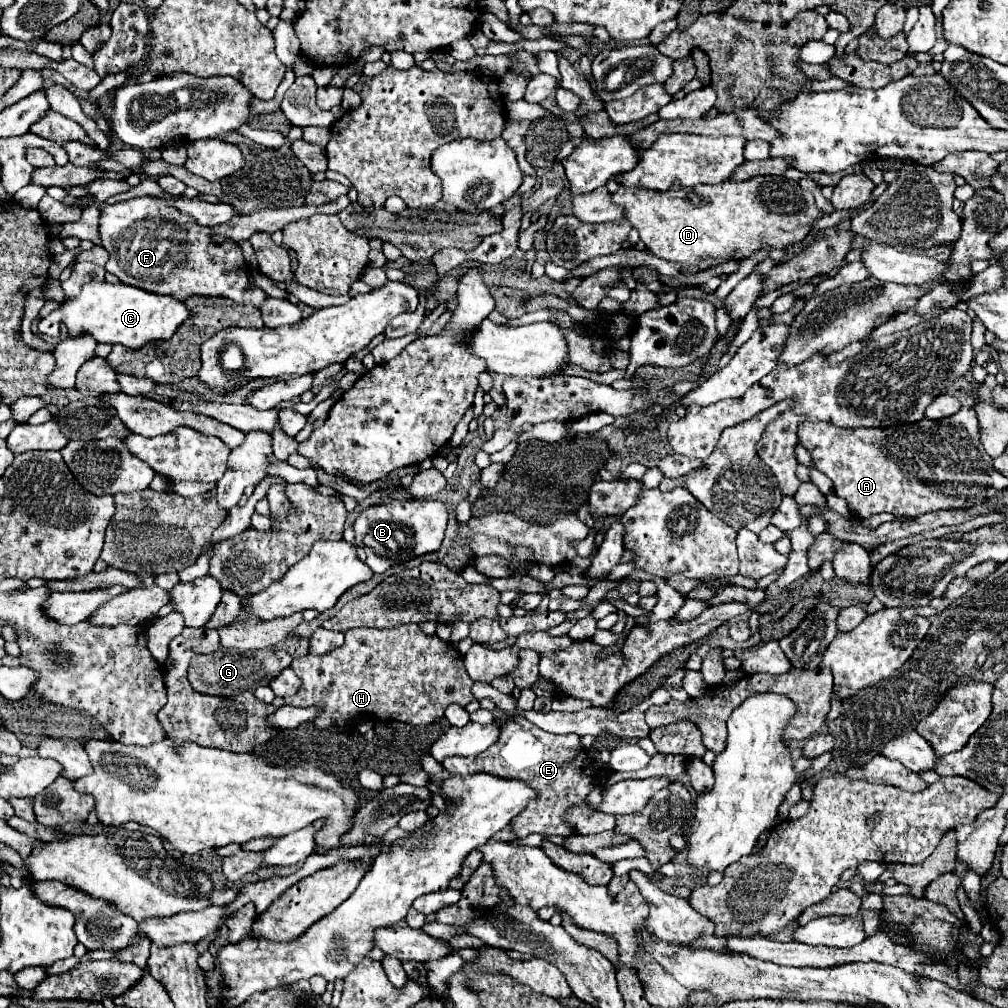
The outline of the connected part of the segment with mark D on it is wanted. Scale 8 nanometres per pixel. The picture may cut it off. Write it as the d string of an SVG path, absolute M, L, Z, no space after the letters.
M777 175L753 177L741 183L675 187L667 193L619 189L611 197L625 207L625 219L639 231L647 249L665 261L679 263L683 275L751 257L765 247L789 249L799 245L811 233L813 221L823 217L811 191Z

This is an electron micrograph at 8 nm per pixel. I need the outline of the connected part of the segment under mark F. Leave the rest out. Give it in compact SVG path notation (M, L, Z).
M135 197L127 201L117 201L113 205L105 205L99 217L99 241L101 247L109 251L109 261L105 269L115 275L121 283L139 287L143 291L155 295L171 295L179 301L185 301L193 293L201 295L219 295L229 297L239 303L251 303L261 307L265 301L265 293L257 287L249 287L249 275L243 271L245 259L239 245L211 245L211 237L207 237L209 227L197 225L193 217L179 213L175 207L169 207L161 199L153 197Z

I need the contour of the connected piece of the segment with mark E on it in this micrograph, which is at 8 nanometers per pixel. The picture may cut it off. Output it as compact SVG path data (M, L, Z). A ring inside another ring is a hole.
M515 715L509 721L501 725L501 735L495 745L479 753L477 757L447 757L441 763L451 775L471 775L471 773L489 773L495 777L505 779L519 779L527 783L531 789L535 789L537 799L523 807L523 811L513 817L511 831L517 835L517 839L527 837L529 833L539 833L543 837L559 835L565 837L567 833L573 833L565 823L563 815L567 809L579 805L589 795L595 777L585 775L583 771L591 767L591 761L585 753L585 749L579 743L579 735L553 735L537 725L531 725L525 717Z

